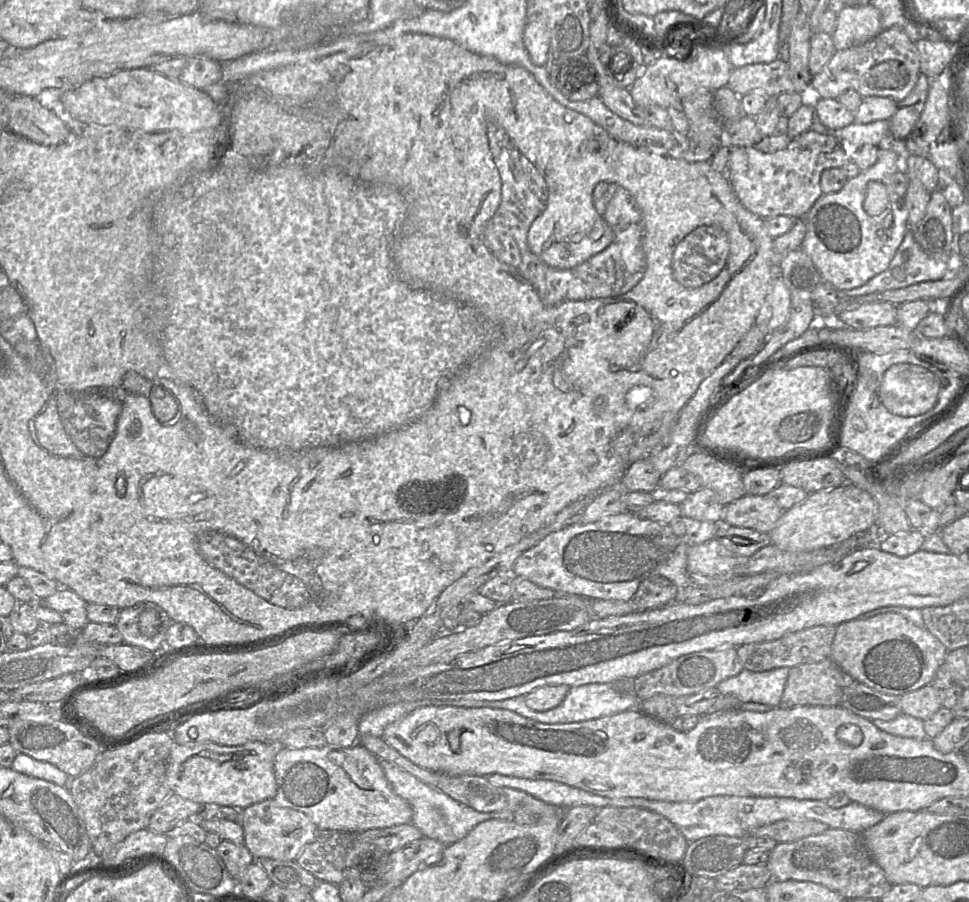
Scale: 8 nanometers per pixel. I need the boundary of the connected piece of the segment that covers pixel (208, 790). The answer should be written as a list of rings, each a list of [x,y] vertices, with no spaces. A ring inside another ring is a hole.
[[[172,739],[167,784],[174,794],[203,804],[218,804],[245,809],[255,803],[273,799],[277,785],[274,759],[278,744],[248,742],[239,746],[200,743],[195,746],[179,745]]]

